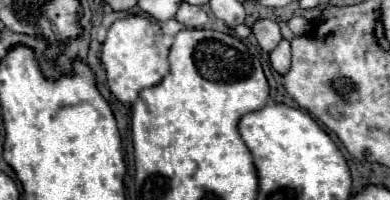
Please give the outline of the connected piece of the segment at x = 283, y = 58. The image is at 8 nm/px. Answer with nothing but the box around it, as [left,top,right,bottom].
[269,40,291,74]

